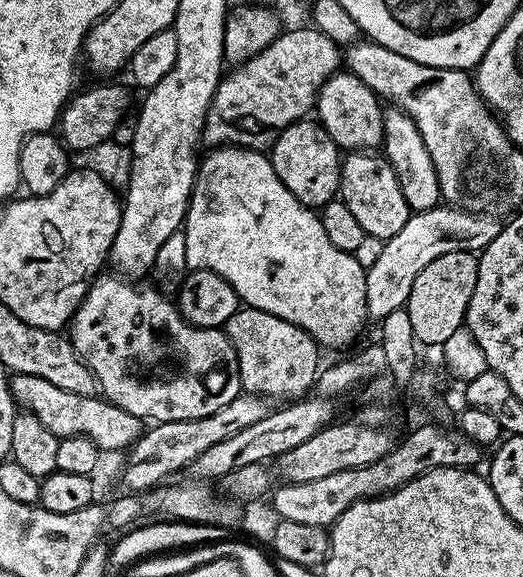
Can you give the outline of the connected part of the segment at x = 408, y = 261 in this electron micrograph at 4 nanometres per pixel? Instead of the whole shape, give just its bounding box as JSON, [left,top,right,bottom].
[365,203,500,323]

